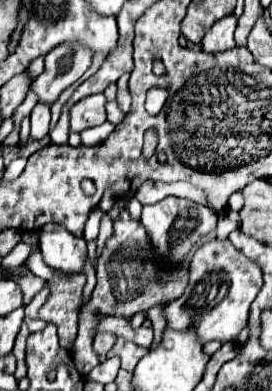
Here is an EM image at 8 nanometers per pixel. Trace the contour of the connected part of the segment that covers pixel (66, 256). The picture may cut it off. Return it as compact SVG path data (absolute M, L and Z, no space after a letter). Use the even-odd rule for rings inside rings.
M53 222L47 223L39 232L39 249L47 266L65 272L81 272L83 256L87 252L87 244L83 237L77 238L62 224Z

